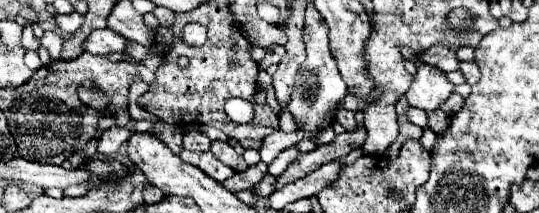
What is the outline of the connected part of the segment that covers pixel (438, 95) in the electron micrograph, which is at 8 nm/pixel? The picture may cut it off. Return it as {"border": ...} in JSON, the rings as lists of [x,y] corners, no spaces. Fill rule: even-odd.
{"border":[[[420,64],[418,72],[414,76],[412,86],[406,92],[408,104],[424,110],[426,114],[440,108],[442,102],[454,92],[454,84],[448,82],[446,74],[432,66],[432,64]]]}

